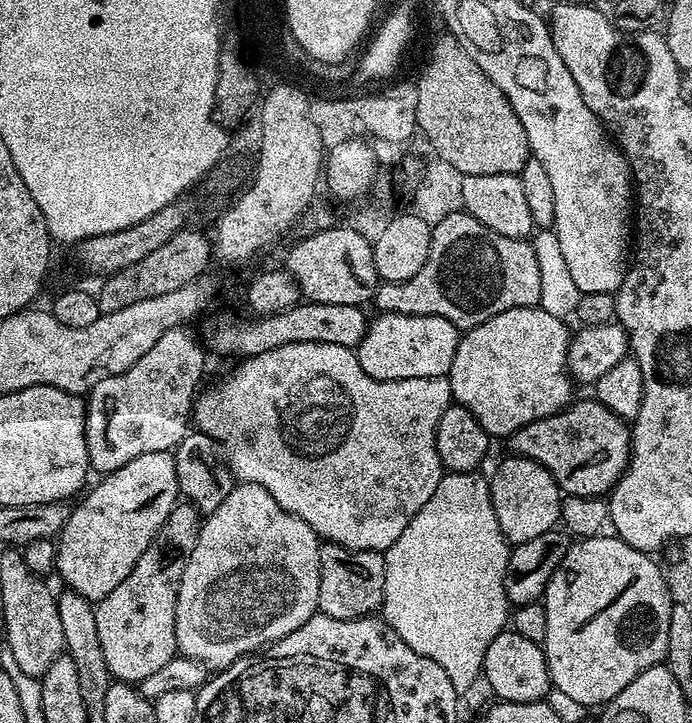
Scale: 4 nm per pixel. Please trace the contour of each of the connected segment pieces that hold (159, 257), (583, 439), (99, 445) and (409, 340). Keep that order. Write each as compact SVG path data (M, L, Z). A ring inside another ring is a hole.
M185 230L170 239L159 250L154 250L149 257L142 258L133 266L128 266L124 272L109 276L103 282L104 289L98 292L101 313L126 310L126 306L134 306L134 302L145 301L146 298L161 297L172 290L178 290L192 282L194 278L202 276L212 262L212 244L198 232Z
M577 399L568 407L546 418L538 418L522 430L510 437L511 451L518 456L529 456L534 462L541 464L556 480L561 493L569 496L598 496L611 493L612 487L620 480L620 476L628 469L628 458L632 450L630 428L625 421L616 416L609 408L602 406L599 400Z
M184 326L166 330L162 338L128 370L117 376L102 378L102 382L95 384L92 391L87 393L86 446L88 463L93 473L113 472L126 466L126 462L134 462L134 458L141 454L172 452L180 447L182 438L188 435L192 406L201 387L200 379L204 376L204 356L206 357L201 341L197 337L195 340L188 330Z
M380 312L377 317L377 320L373 319L369 323L362 342L354 349L358 358L358 366L362 366L362 370L366 370L370 378L405 380L406 378L434 378L448 375L462 335L461 329L455 328L446 318L437 316L407 316L401 312Z

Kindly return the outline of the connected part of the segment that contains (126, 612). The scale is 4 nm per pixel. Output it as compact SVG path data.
M187 502L177 503L170 518L162 522L162 530L158 530L150 546L146 546L142 558L138 558L134 570L130 570L130 574L126 574L126 578L122 578L122 582L118 582L118 586L114 586L114 590L110 590L110 594L106 594L106 598L102 598L95 605L98 639L103 657L110 676L117 681L135 685L177 656L174 610L178 602L178 586L182 582L182 570L186 570L188 555L198 542L201 523L202 514L195 506Z

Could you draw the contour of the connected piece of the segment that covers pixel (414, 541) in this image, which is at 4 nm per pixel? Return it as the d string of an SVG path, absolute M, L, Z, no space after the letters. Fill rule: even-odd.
M479 471L448 472L444 475L438 482L438 490L434 490L434 494L430 494L430 502L426 502L426 506L422 506L422 510L418 510L418 514L414 514L414 518L410 518L410 522L406 526L406 530L402 530L398 542L394 542L394 546L390 546L384 553L384 565L386 566L386 590L382 605L384 619L402 638L402 642L406 642L406 646L410 646L410 650L438 662L438 666L442 666L442 670L446 670L450 682L454 682L454 690L457 694L470 691L475 686L476 679L478 681L481 679L486 658L486 646L490 646L490 642L494 642L494 638L499 632L505 631L510 620L510 601L504 585L508 573L510 545L508 539L502 534L502 526L498 526L498 514L494 514L489 477L480 475Z

